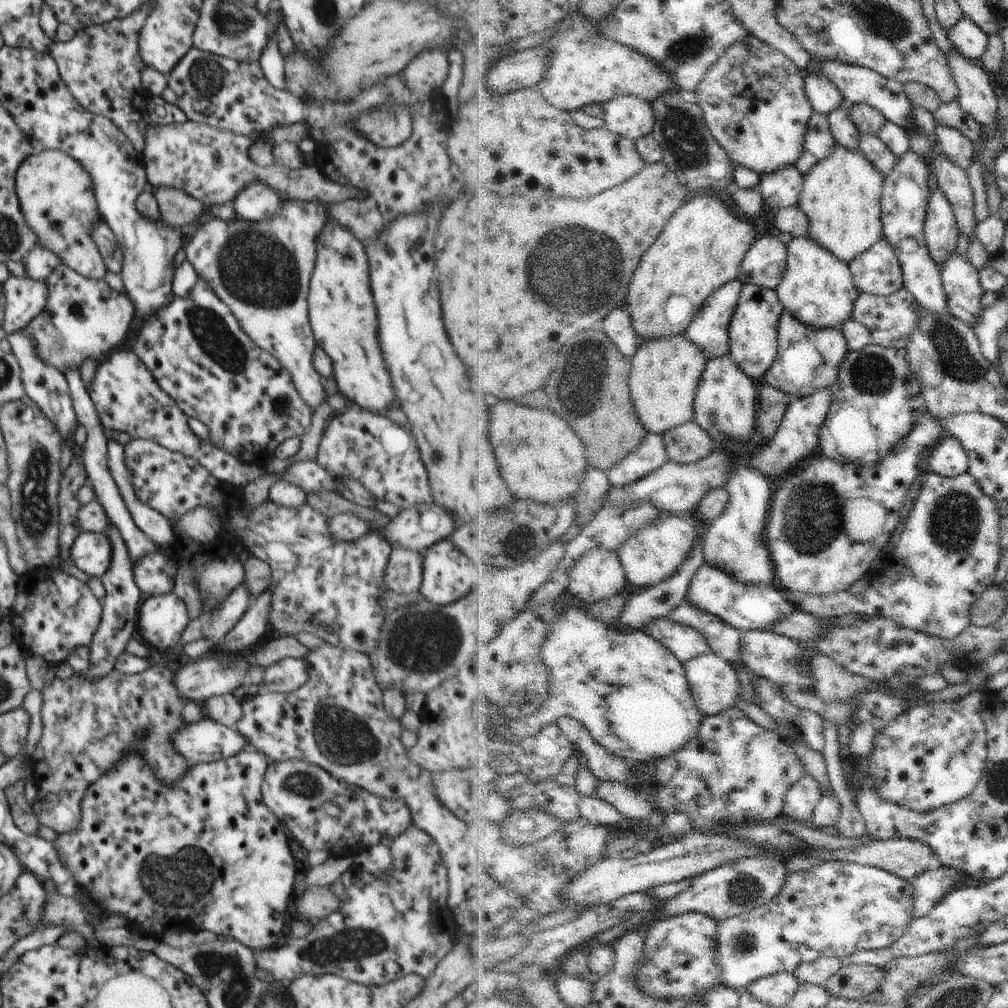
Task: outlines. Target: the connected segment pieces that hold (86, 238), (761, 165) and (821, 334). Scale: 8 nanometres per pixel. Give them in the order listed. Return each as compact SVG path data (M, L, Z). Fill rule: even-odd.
M46 149L39 153L34 152L26 157L26 160L23 160L17 170L15 187L26 224L36 234L38 244L54 251L62 263L67 264L68 267L73 268L86 278L104 279L108 271L107 266L91 235L93 226L102 222L102 218L99 214L90 173L67 152Z
M750 33L747 39L733 44L733 47L714 64L696 91L698 104L703 108L714 136L729 152L734 163L743 164L747 169L755 170L761 175L797 166L804 156L806 135L815 113L807 92L807 76L808 70L801 69L785 52L758 38L754 33Z
M785 311L780 330L781 350L774 366L765 374L767 382L797 398L806 398L819 390L833 387L840 378L842 365L851 348L843 330L816 328L804 324L793 312Z

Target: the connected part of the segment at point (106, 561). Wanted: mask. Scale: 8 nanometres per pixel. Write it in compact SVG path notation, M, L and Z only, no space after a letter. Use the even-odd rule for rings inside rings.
M80 532L70 547L71 562L100 578L110 566L112 547L105 533Z

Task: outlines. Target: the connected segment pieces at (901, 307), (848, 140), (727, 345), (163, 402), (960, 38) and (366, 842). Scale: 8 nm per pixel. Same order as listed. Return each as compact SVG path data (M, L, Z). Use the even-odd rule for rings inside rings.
M905 286L900 292L889 297L863 292L858 299L853 318L872 331L874 345L900 350L908 348L912 343L914 331L921 320L921 310L918 297Z
M849 101L835 110L830 116L834 136L837 137L838 144L849 148L851 151L861 150L861 130L851 119L851 110L854 104Z
M739 278L723 286L706 301L686 333L709 354L710 360L731 354L730 329L744 290L745 283Z
M128 343L113 350L98 363L95 379L86 390L95 404L95 411L101 423L110 428L110 432L128 432L132 439L148 439L171 451L182 453L197 460L219 481L244 488L255 478L266 474L266 469L269 469L242 461L233 454L199 439L189 424L190 418L182 412L174 399L162 390L148 367Z
M968 17L962 18L952 30L948 29L947 37L962 56L965 56L968 60L975 63L979 62L981 56L985 54L989 47L989 35L987 35L975 21Z
M302 759L271 761L261 793L263 803L309 853L328 851L332 857L354 856L369 846L389 843L413 825L410 809L402 799L385 799L358 786L352 790L350 784L330 776L326 769ZM324 802L334 802L338 814L326 814L322 810Z

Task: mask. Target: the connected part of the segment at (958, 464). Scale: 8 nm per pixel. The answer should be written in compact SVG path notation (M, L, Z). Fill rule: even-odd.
M942 434L930 459L930 470L936 474L955 477L968 470L968 456L963 446L952 435Z

